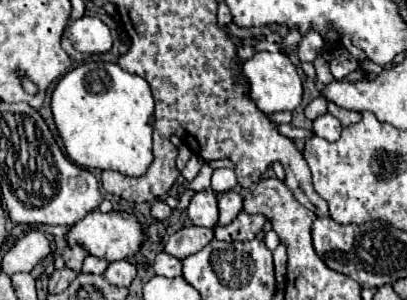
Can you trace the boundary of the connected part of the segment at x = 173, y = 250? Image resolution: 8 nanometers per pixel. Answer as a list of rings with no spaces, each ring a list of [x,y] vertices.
[[[189,226],[175,232],[169,242],[165,244],[165,252],[169,256],[175,256],[179,260],[197,254],[213,240],[213,228],[201,228],[201,226]]]

